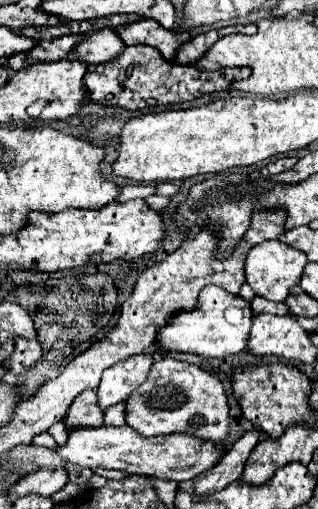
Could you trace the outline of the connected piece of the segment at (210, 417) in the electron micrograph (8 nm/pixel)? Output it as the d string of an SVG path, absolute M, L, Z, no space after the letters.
M160 358L150 368L150 376L126 400L126 424L142 436L162 436L184 432L210 440L224 442L230 432L230 406L222 382L198 368L174 358Z

